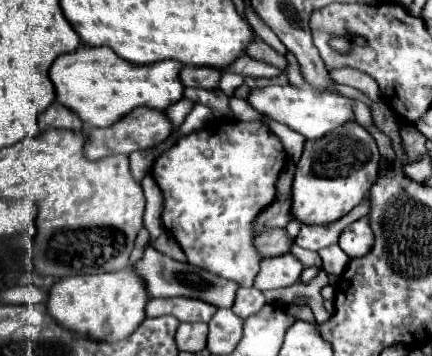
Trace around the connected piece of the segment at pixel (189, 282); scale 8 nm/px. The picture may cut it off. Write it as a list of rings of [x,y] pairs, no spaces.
[[[148,244],[144,248],[144,256],[132,266],[132,270],[136,270],[140,274],[140,278],[146,284],[146,292],[148,296],[186,296],[186,298],[198,298],[198,300],[206,300],[208,304],[216,304],[218,308],[232,308],[234,304],[234,296],[238,290],[238,284],[232,280],[224,280],[216,274],[210,274],[198,266],[192,266],[188,262],[178,262],[172,260],[170,256],[158,252],[156,248],[152,248],[152,244]]]

